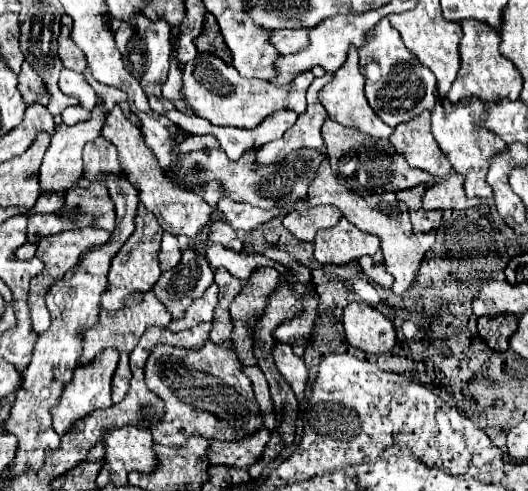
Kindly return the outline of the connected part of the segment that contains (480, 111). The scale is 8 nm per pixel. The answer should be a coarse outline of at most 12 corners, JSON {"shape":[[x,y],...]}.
{"shape":[[435,96],[433,136],[467,196],[491,200],[491,154],[507,148],[483,126],[489,104]]}

